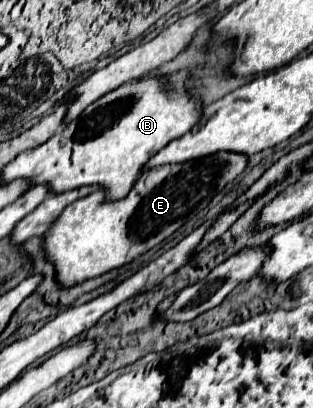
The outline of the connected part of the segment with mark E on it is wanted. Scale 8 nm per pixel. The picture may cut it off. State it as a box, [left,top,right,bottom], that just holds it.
[43,153,245,289]

